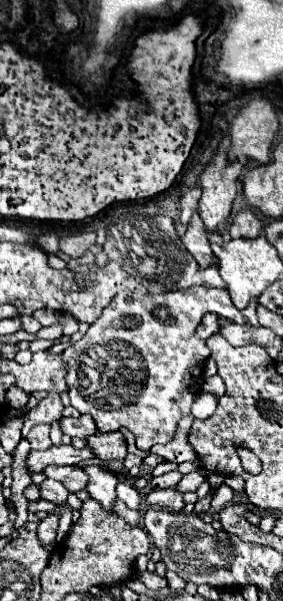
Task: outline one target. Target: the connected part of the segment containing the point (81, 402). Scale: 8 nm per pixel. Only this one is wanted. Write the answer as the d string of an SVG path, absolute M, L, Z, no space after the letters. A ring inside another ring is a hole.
M192 285L186 291L170 291L168 305L164 301L160 303L162 307L154 299L148 301L148 295L142 295L140 299L142 301L138 301L138 295L132 293L132 299L120 297L112 301L112 305L104 309L102 317L90 325L86 335L62 353L62 359L68 371L66 381L70 387L72 407L78 409L80 413L92 415L92 419L96 421L102 433L120 431L122 427L126 427L136 437L136 447L142 451L150 451L152 445L172 441L178 421L190 415L190 407L196 395L200 393L202 369L206 359L210 357L210 349L206 347L206 341L194 335L202 317L206 313L216 313L228 319L230 323L248 323L256 327L258 297L252 299L244 311L238 311L232 305L228 291L204 289L198 285Z

